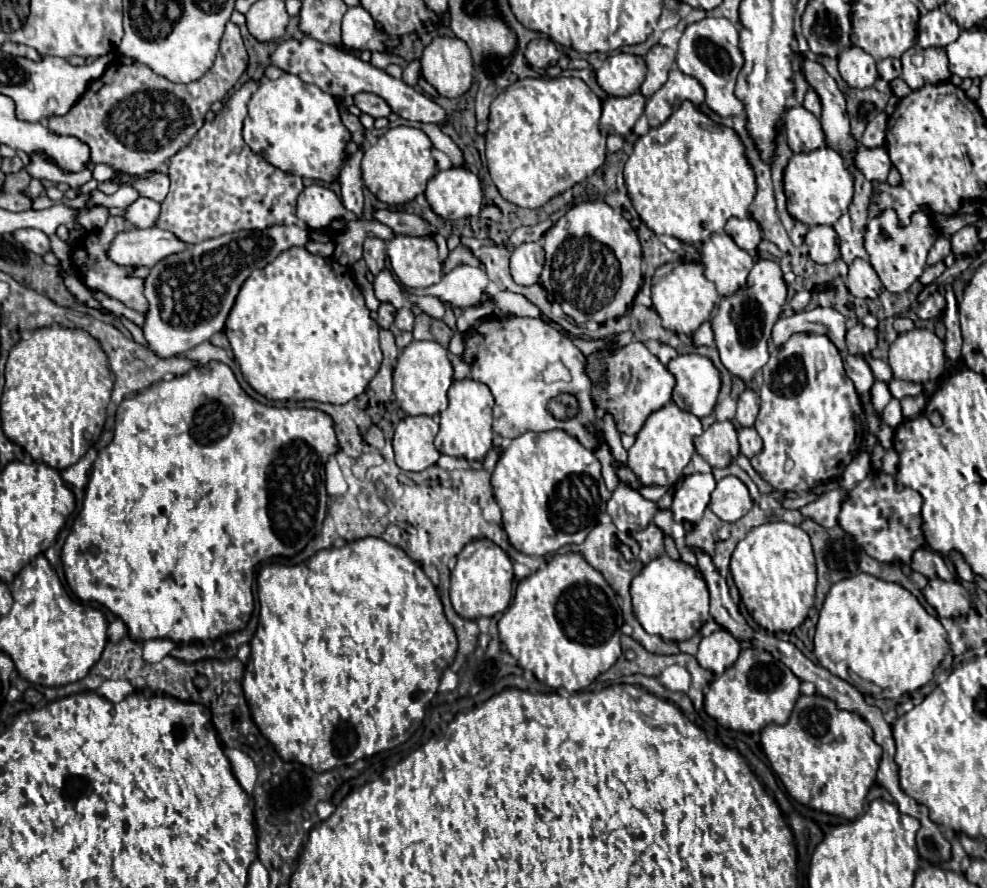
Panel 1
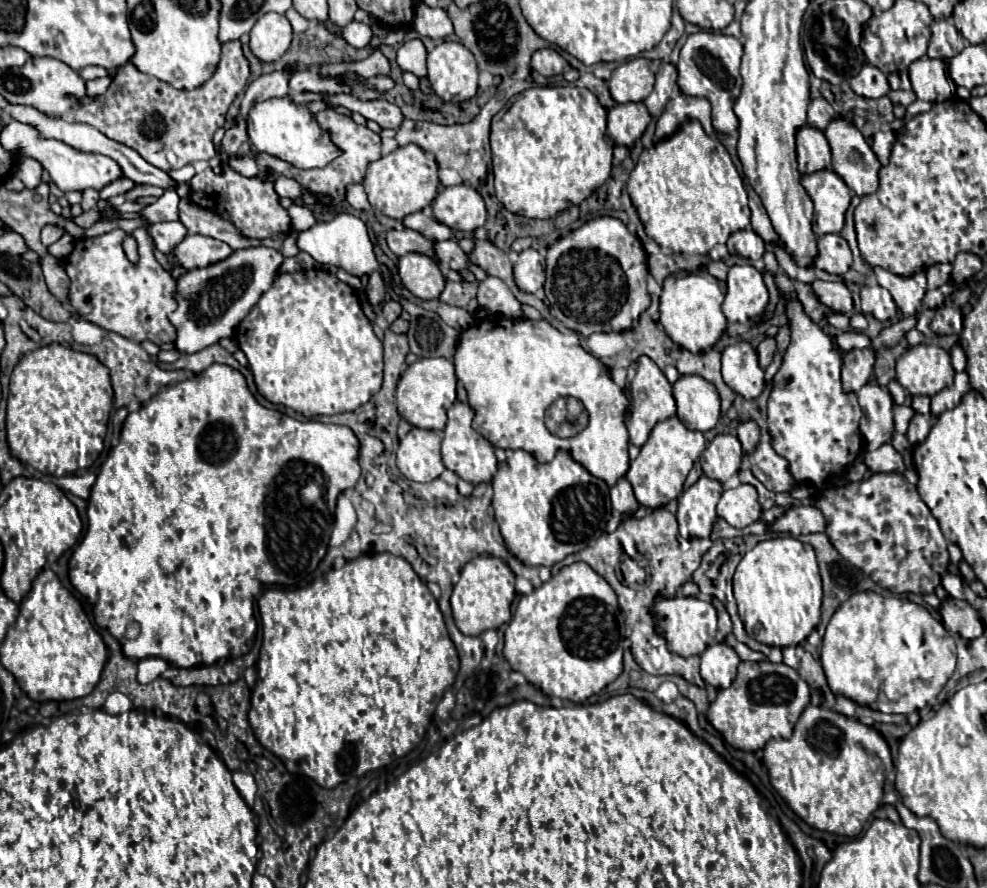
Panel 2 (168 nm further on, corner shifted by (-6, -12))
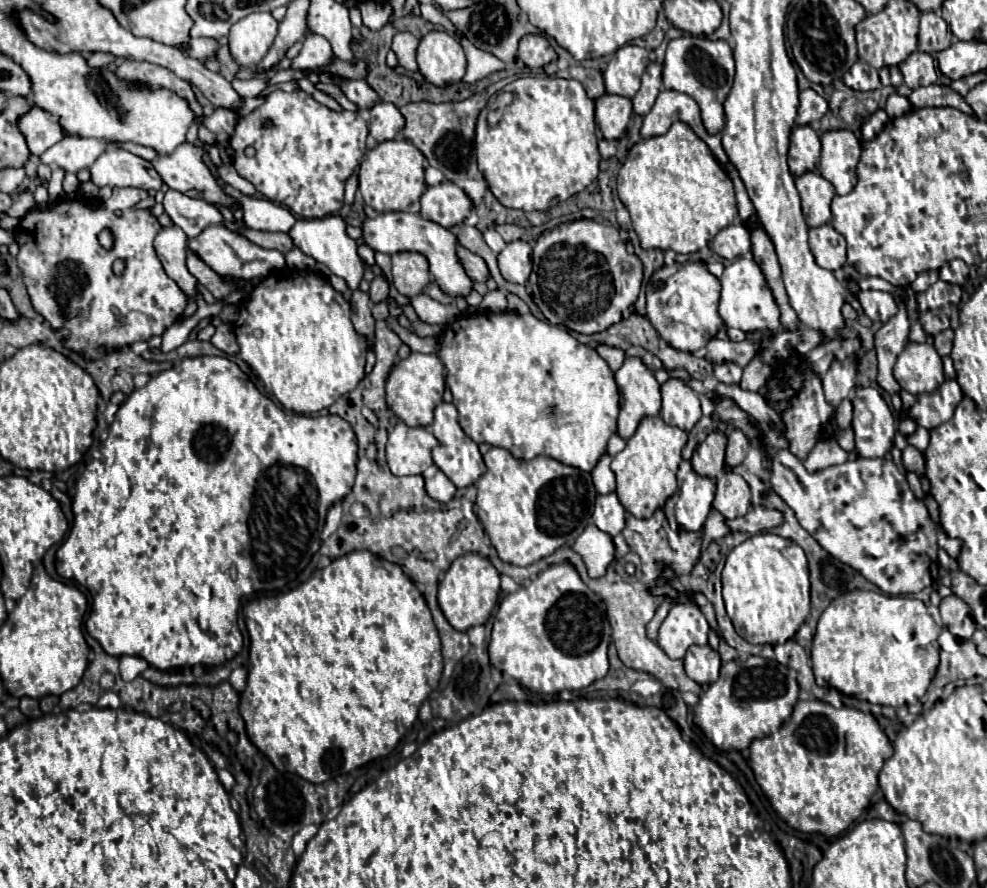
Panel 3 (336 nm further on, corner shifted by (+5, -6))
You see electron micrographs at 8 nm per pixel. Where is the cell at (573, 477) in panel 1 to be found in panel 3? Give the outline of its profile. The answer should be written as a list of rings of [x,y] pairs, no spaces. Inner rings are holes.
[[[491,448],[483,458],[487,464],[487,472],[475,482],[477,486],[475,502],[479,506],[477,516],[483,522],[483,528],[503,562],[515,566],[529,566],[541,558],[551,556],[561,546],[571,546],[577,540],[577,534],[581,534],[581,530],[585,530],[585,526],[589,524],[597,500],[597,490],[593,486],[589,472],[565,466],[549,456],[517,460],[505,448]]]

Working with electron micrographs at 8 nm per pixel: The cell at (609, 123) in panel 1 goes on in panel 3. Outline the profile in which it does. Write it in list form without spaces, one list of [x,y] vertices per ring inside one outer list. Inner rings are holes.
[[[605,94],[595,100],[595,122],[603,138],[619,140],[631,120],[633,104],[625,96]]]

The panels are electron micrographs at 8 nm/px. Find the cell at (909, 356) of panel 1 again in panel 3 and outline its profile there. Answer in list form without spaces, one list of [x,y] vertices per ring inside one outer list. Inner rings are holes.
[[[907,342],[905,350],[897,356],[893,376],[899,386],[911,394],[933,392],[945,380],[941,356],[927,342]]]

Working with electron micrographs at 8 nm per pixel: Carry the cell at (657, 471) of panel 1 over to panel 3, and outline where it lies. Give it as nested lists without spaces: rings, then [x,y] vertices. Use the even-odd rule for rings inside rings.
[[[647,416],[641,420],[637,432],[627,440],[625,450],[621,450],[611,462],[611,470],[617,476],[619,502],[625,510],[637,518],[649,518],[657,508],[665,506],[665,500],[677,490],[675,472],[681,464],[681,450],[687,444],[687,432],[669,426],[661,416]]]

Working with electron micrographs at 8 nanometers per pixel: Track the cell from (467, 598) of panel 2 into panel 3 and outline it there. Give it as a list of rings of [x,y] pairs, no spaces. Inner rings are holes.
[[[475,552],[463,554],[451,562],[449,570],[445,572],[445,578],[439,584],[439,594],[437,594],[439,606],[447,622],[461,632],[469,630],[471,626],[485,624],[491,616],[491,610],[497,604],[497,598],[499,598],[499,572],[489,562],[489,558]]]

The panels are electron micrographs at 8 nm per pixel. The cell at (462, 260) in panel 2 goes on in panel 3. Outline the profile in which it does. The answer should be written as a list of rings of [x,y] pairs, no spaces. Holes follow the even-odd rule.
[[[457,246],[457,258],[459,258],[461,266],[465,268],[465,274],[469,274],[469,278],[485,282],[485,278],[489,276],[489,270],[487,270],[487,264],[483,258],[479,258],[477,254],[469,252],[463,246]]]

